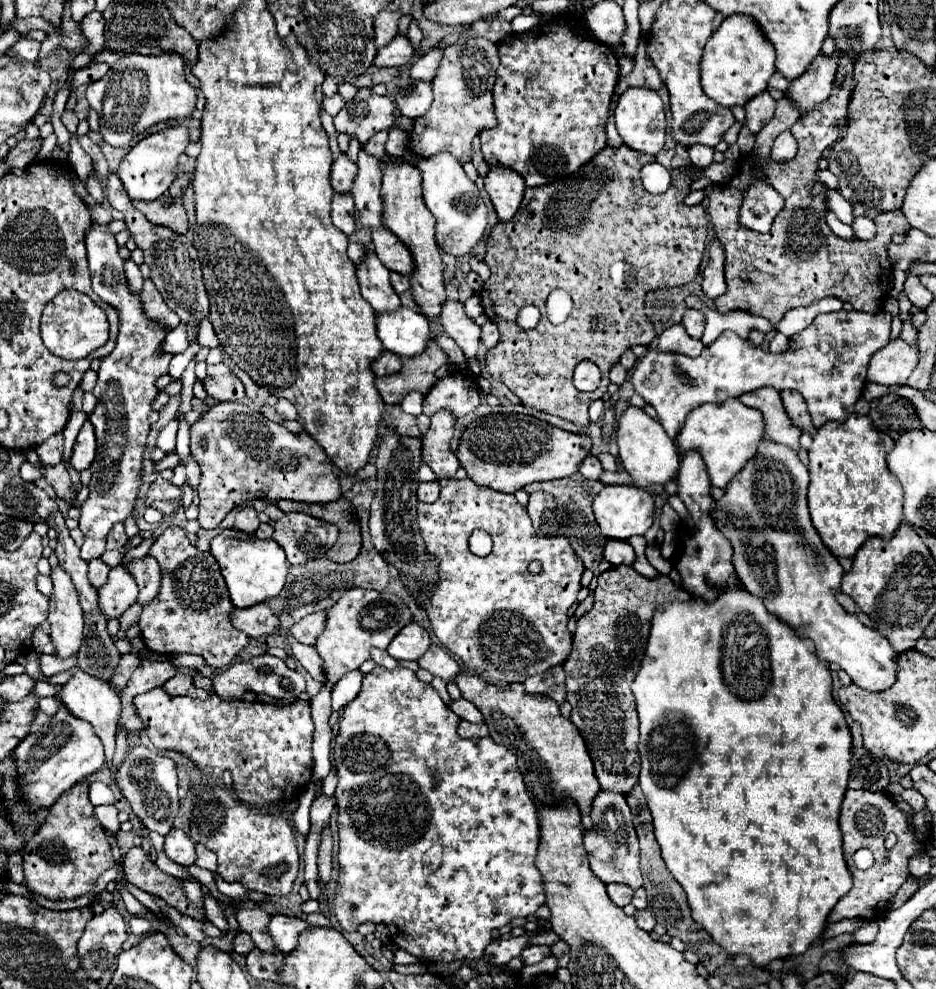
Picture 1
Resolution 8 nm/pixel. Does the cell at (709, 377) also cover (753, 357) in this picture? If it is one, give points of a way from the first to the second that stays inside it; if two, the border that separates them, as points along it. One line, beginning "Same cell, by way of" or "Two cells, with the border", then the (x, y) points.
Same cell, by way of (722, 382)

